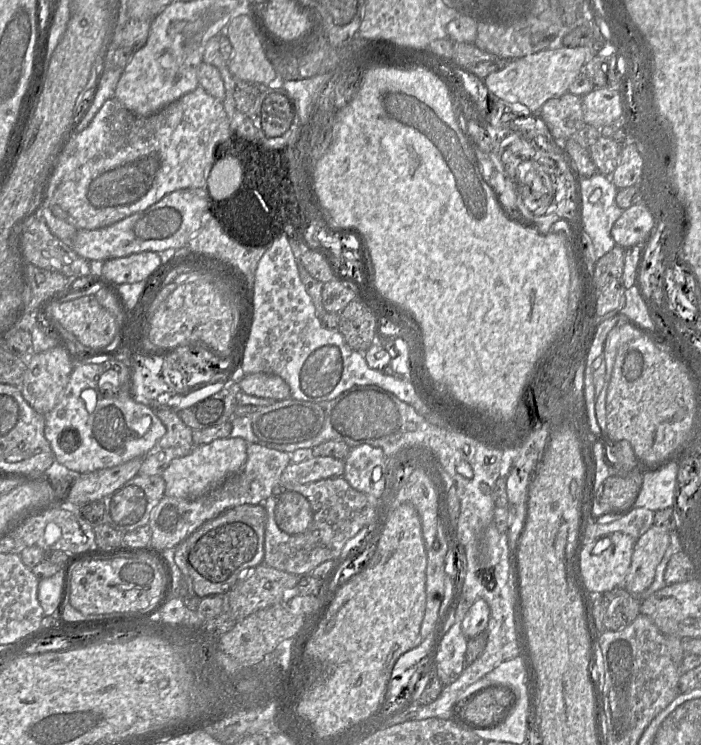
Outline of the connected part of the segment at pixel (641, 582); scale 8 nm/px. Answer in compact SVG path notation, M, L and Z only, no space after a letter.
M654 525L636 540L624 588L633 595L641 595L647 590L669 545L670 531Z

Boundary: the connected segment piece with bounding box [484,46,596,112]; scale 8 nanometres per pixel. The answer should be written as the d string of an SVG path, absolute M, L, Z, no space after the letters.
M588 47L545 49L513 60L505 68L490 73L484 79L484 84L499 99L520 103L530 111L539 112L546 101L568 92L570 85L583 73L584 65L594 56L594 50Z

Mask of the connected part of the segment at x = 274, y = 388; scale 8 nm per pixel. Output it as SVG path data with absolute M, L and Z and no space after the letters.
M248 374L243 376L238 384L243 393L259 398L284 400L291 397L289 385L275 374Z

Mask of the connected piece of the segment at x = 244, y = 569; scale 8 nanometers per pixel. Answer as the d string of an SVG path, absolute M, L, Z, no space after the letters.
M244 504L205 522L175 547L174 562L184 575L188 595L204 598L228 593L241 577L264 560L267 512L262 504Z

